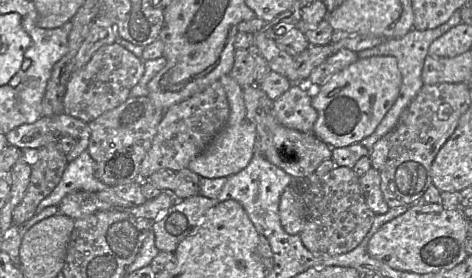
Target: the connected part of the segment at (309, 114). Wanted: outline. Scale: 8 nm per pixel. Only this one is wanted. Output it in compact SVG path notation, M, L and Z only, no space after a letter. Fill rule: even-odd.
M293 83L288 91L274 100L273 111L275 118L283 126L303 133L313 133L318 112L312 106L311 91L306 88L305 83Z

